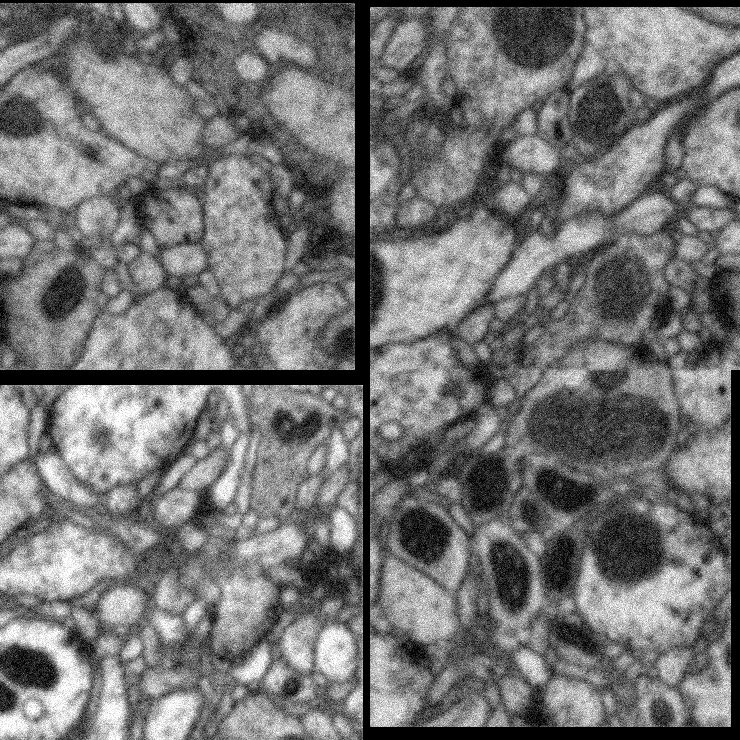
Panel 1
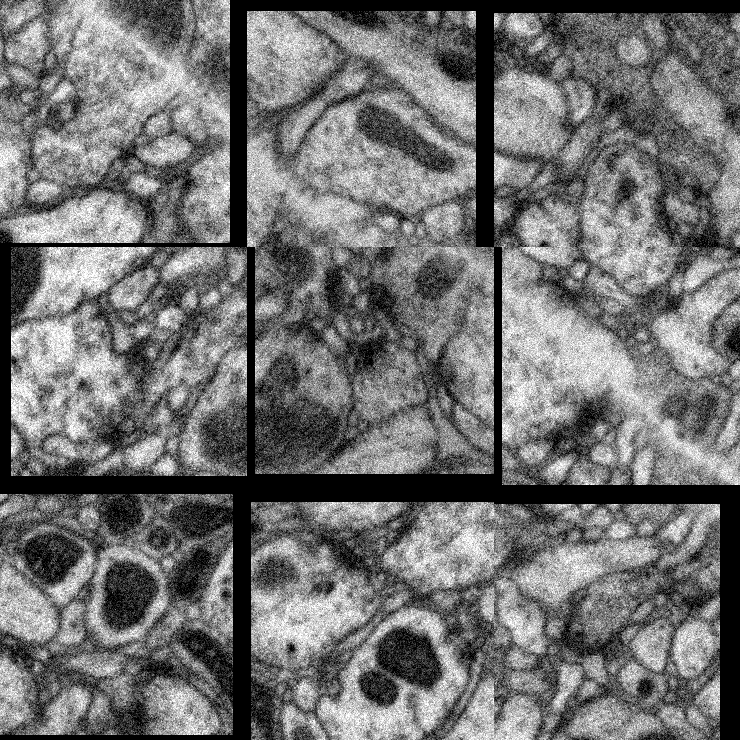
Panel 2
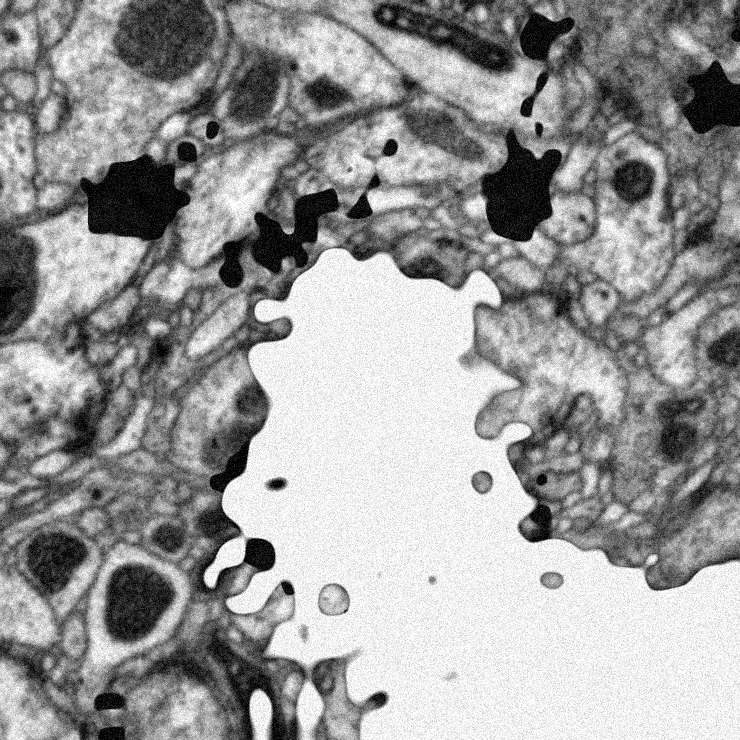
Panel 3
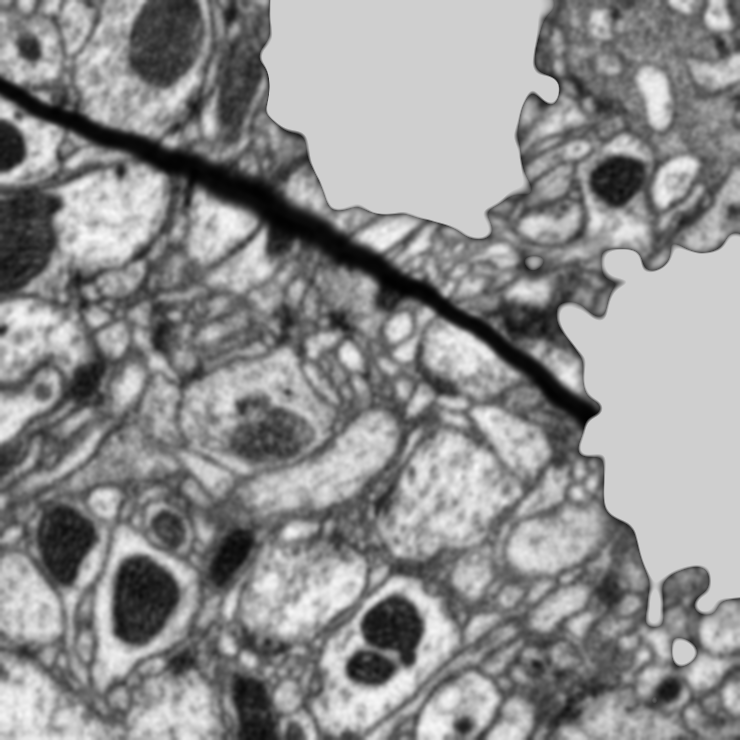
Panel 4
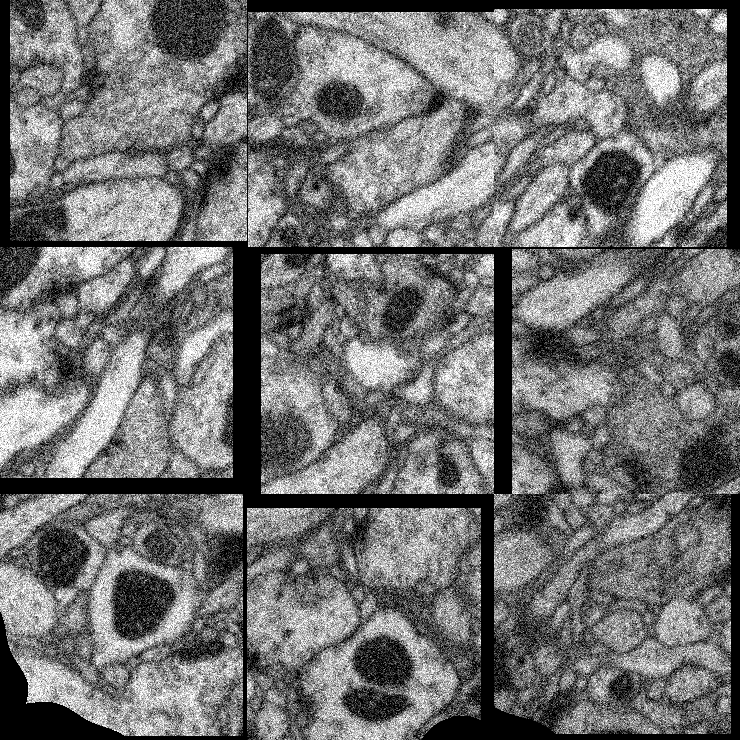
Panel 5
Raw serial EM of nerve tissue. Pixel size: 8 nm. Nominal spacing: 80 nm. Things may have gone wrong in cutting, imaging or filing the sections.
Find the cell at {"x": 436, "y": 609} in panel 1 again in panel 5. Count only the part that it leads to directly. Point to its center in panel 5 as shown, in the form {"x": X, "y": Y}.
{"x": 20, "y": 605}

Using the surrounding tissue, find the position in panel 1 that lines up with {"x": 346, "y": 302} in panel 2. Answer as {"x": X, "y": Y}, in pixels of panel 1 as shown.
{"x": 676, "y": 321}

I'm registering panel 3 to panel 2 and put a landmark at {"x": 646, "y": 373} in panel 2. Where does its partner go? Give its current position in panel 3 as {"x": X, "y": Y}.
{"x": 638, "y": 379}

